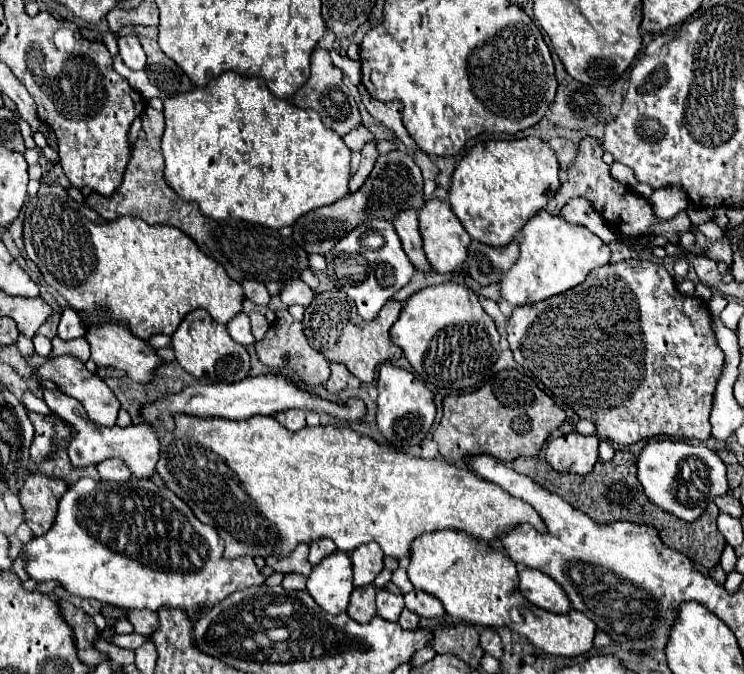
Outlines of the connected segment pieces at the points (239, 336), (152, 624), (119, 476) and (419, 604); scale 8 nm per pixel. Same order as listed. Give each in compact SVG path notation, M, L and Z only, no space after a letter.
M246 313L236 315L236 317L234 317L226 327L228 327L230 337L232 337L236 343L240 343L240 345L244 345L244 347L256 343L254 335L250 333L250 319L248 319Z
M126 611L126 615L134 625L134 631L146 639L158 629L158 615L154 611Z
M108 459L106 463L100 463L96 469L102 481L130 481L132 477L130 469L120 459Z
M410 591L404 595L404 599L406 599L406 607L424 619L442 617L446 613L442 603L434 595L428 595L424 591Z

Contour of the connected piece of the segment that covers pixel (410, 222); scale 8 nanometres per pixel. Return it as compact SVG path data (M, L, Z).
M402 211L402 215L398 215L398 219L394 219L394 227L396 227L396 233L398 233L402 245L404 245L404 253L414 263L414 267L422 273L432 273L434 269L430 269L430 263L428 263L424 249L422 249L418 213Z

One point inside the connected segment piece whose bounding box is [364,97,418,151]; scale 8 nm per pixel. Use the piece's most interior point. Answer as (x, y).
(389, 114)

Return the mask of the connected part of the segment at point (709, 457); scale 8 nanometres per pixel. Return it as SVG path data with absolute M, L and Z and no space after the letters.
M650 441L638 457L638 479L652 503L688 523L696 521L714 497L726 495L728 491L726 465L704 443Z

